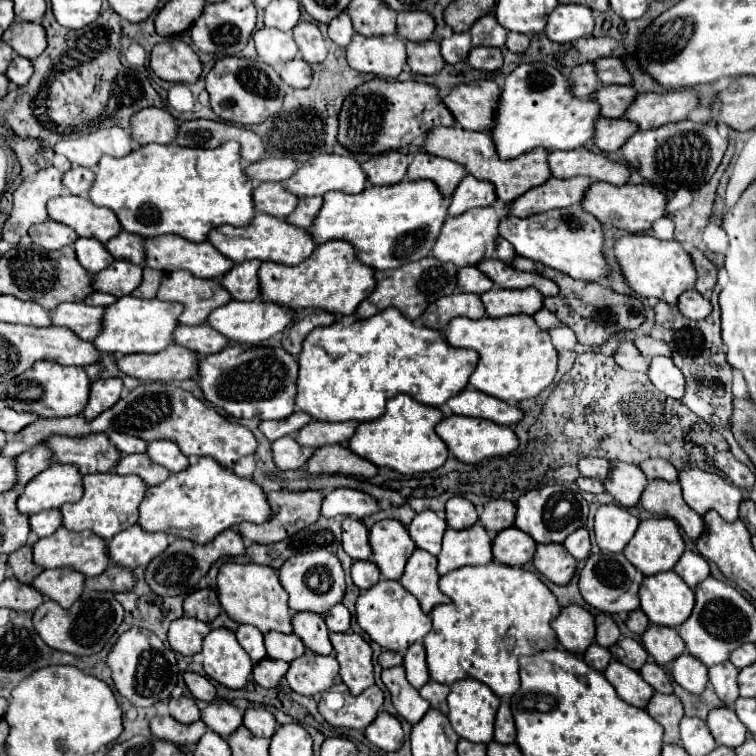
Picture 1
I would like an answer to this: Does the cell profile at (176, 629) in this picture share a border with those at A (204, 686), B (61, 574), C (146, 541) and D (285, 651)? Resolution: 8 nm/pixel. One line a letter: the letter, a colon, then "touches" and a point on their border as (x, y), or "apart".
A: apart
B: apart
C: apart
D: apart

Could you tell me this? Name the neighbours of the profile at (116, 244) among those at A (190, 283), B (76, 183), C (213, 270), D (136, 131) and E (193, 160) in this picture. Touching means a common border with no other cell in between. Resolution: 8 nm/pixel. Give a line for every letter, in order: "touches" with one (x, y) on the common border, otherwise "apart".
A: apart
B: apart
C: touches (142, 252)
D: apart
E: touches (132, 233)

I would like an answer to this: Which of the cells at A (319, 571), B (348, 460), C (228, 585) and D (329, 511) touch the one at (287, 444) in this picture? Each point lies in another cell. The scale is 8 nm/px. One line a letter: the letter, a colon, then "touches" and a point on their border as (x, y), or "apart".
A: apart
B: touches (309, 458)
C: apart
D: apart

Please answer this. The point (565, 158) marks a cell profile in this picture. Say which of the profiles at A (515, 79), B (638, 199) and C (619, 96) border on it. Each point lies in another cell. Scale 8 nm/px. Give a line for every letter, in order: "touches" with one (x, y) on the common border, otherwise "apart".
A: touches (566, 149)
B: touches (610, 183)
C: apart

